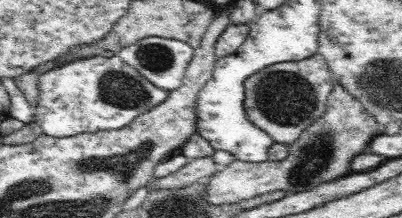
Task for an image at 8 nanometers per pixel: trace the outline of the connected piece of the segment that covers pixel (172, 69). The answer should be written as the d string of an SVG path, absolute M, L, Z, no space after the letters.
M152 36L139 39L138 42L121 48L116 55L119 55L129 66L140 71L140 74L144 75L144 78L148 79L148 82L152 83L153 86L171 92L183 83L186 68L193 58L193 51L194 48L191 44L184 43L178 39Z

